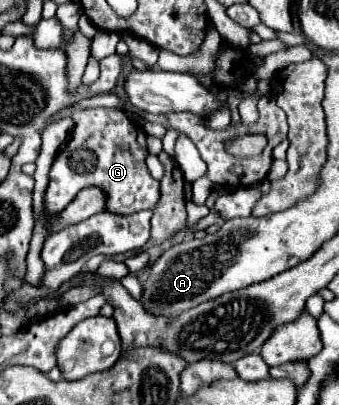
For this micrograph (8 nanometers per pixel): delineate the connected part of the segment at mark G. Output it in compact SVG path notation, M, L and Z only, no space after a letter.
M83 108L73 112L73 130L51 168L51 182L45 194L47 212L59 214L81 188L97 186L105 192L107 212L133 214L153 210L159 202L159 180L147 172L147 146L143 130L117 108Z

